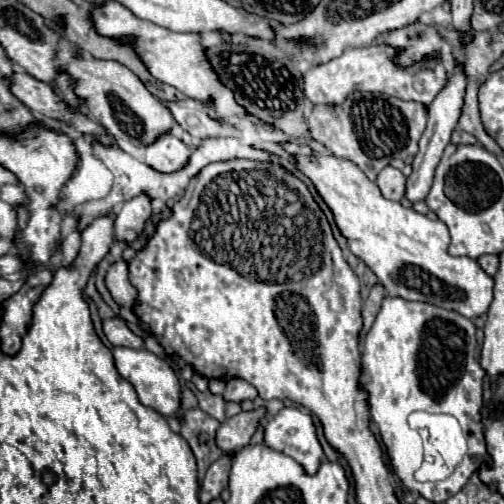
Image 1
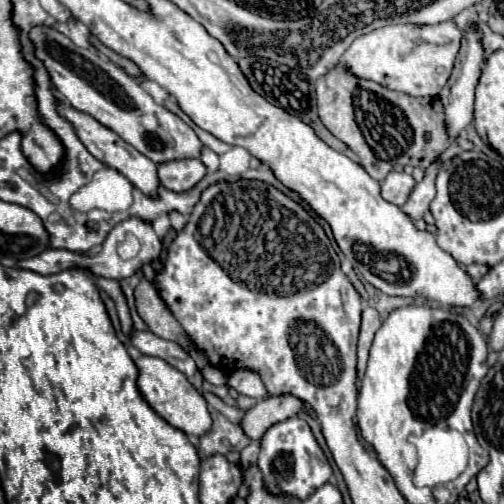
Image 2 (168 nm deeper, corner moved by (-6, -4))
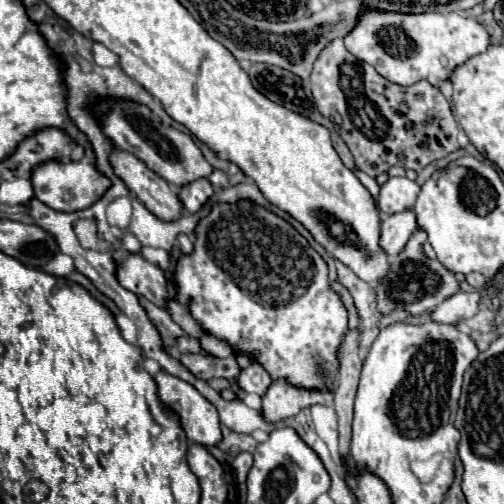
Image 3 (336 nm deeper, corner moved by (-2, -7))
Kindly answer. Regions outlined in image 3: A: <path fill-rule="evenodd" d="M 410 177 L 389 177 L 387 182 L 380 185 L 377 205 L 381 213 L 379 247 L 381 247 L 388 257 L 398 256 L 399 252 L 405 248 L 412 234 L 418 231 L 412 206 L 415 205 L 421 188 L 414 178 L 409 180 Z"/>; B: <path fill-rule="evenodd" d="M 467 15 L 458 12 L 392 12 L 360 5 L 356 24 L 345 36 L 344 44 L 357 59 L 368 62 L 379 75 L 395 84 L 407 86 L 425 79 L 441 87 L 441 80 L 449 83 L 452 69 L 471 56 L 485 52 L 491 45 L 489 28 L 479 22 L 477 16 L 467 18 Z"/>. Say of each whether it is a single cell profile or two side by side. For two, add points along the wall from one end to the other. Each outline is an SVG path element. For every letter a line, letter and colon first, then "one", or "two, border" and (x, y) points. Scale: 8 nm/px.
A: two, border (411, 209), (396, 213), (381, 215)
B: one

